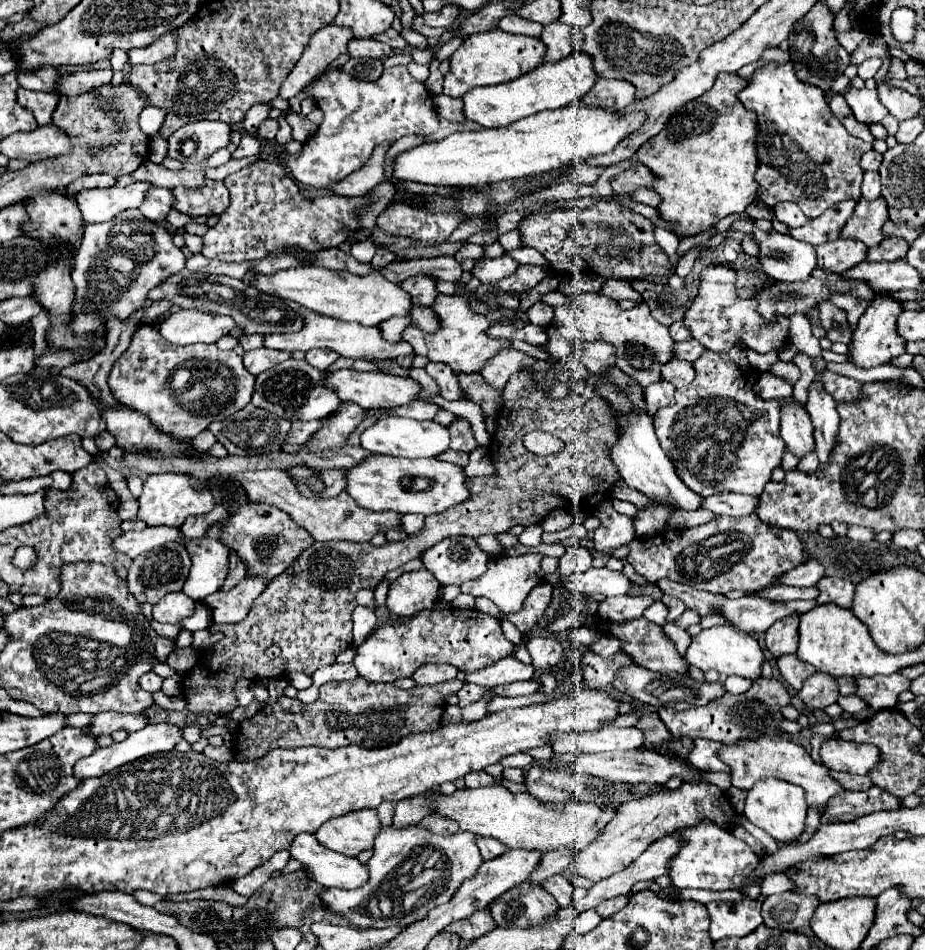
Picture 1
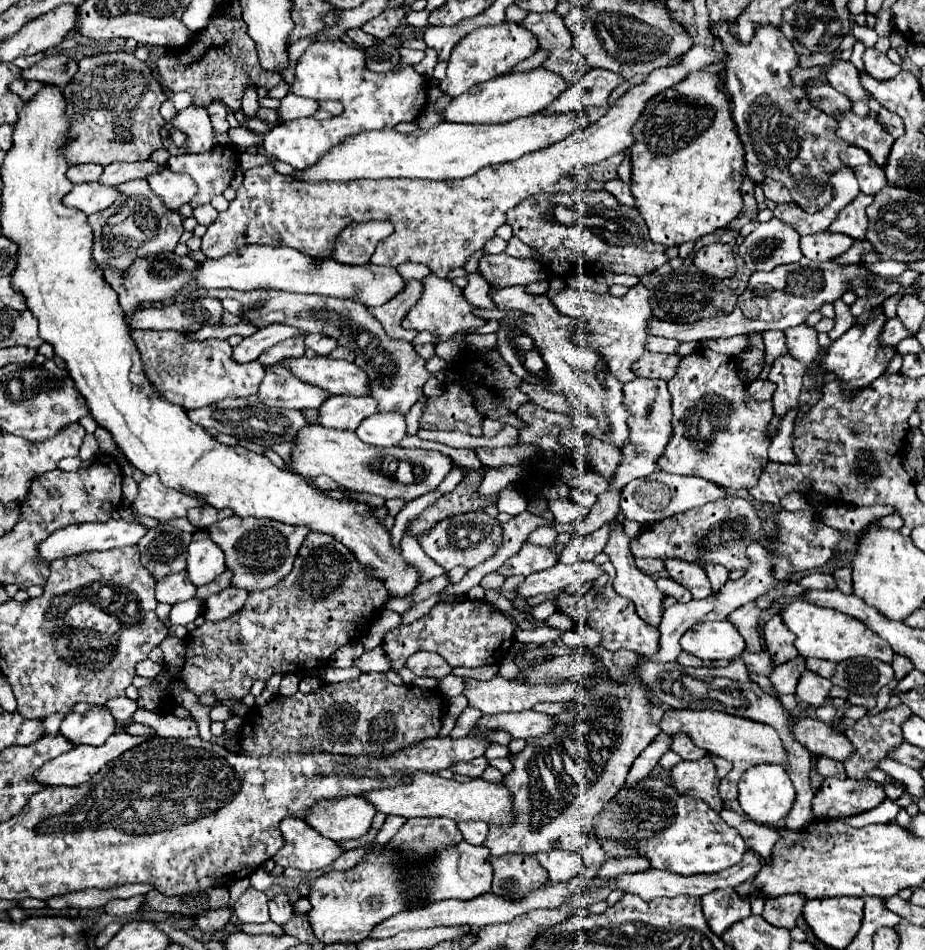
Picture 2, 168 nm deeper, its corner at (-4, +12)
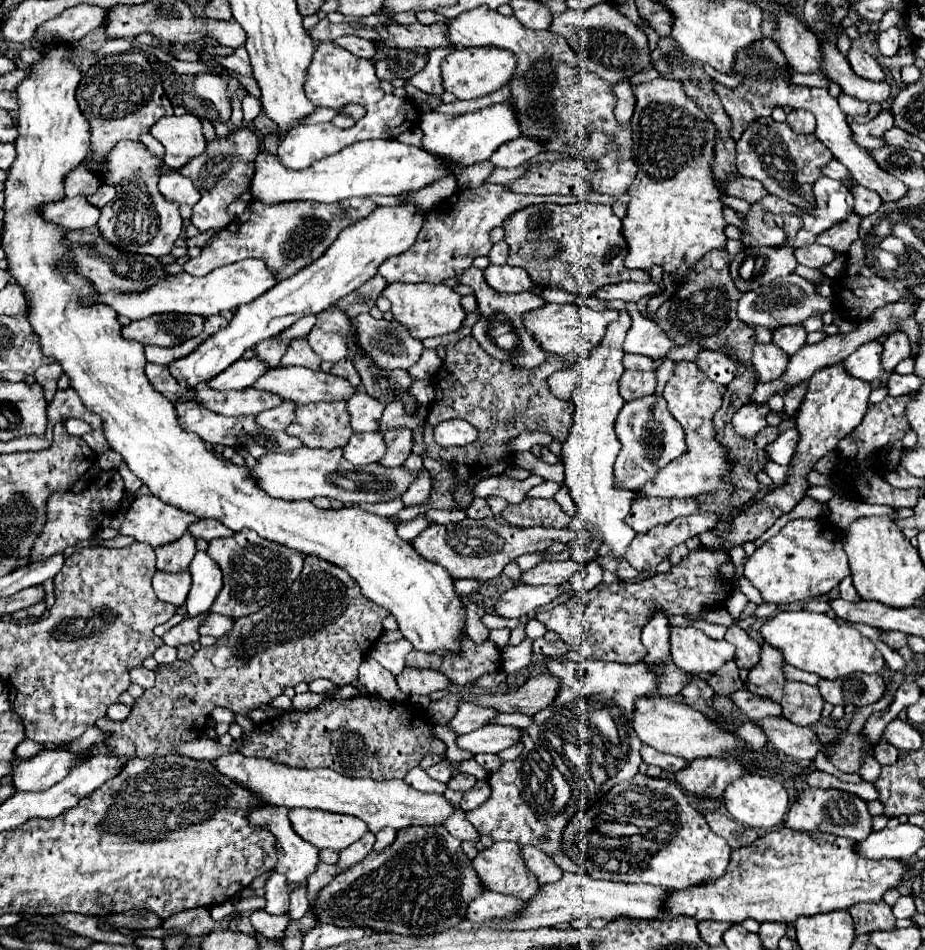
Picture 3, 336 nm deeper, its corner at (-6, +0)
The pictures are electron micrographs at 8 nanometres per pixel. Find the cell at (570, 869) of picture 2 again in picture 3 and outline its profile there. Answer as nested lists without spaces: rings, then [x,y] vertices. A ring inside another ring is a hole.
[[[521,846],[521,858],[525,866],[531,870],[531,874],[537,876],[537,882],[541,886],[549,882],[557,882],[557,878],[563,876],[563,870],[545,852],[533,846]]]

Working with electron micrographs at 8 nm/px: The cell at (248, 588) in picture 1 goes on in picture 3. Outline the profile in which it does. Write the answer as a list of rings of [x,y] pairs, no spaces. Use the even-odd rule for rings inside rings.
[[[209,614],[203,620],[203,624],[199,626],[199,634],[201,636],[209,634],[209,636],[215,636],[215,638],[221,638],[221,636],[225,636],[229,632],[231,626],[233,626],[233,620],[231,618],[221,616],[221,614]]]

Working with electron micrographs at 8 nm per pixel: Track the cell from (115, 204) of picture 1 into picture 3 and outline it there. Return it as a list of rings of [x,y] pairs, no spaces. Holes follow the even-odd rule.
[[[63,198],[61,202],[41,206],[41,216],[65,230],[77,230],[93,226],[99,220],[99,210],[85,198]]]

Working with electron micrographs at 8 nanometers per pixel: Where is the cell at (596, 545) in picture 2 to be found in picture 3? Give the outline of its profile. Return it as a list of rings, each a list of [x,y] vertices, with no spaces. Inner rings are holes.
[[[565,560],[565,562],[541,562],[539,566],[521,572],[519,576],[519,584],[563,584],[567,582],[581,566],[575,560]]]

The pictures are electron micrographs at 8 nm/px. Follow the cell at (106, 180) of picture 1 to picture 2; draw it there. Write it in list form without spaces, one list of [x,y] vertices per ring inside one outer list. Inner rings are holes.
[[[77,164],[77,166],[71,166],[67,170],[67,178],[73,184],[89,182],[89,180],[99,180],[101,174],[103,174],[103,166],[99,166],[99,164]]]

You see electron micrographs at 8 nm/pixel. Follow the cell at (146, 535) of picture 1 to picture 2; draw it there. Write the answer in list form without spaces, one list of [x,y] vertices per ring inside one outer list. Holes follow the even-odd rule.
[[[107,520],[107,522],[99,522],[99,524],[73,524],[73,526],[67,526],[67,528],[53,532],[39,546],[39,558],[53,562],[57,558],[83,554],[89,550],[111,550],[111,548],[123,548],[123,546],[135,546],[147,534],[147,530],[149,528],[143,524],[125,522],[125,520]]]

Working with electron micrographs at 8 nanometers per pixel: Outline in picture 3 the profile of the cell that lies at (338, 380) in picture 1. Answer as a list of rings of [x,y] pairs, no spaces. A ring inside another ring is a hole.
[[[293,366],[269,368],[261,378],[257,378],[257,382],[253,382],[253,388],[269,390],[293,400],[295,404],[349,400],[353,396],[353,386],[345,378]]]

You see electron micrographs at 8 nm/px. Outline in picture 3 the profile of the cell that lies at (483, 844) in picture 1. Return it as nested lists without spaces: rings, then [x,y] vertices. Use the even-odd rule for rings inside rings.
[[[457,808],[447,820],[445,820],[445,824],[443,824],[445,828],[447,828],[447,832],[449,834],[453,834],[455,838],[459,838],[459,840],[471,840],[471,842],[477,842],[479,840],[479,834],[477,834],[477,830],[475,830],[475,826],[465,818],[465,812],[461,810],[461,808]]]

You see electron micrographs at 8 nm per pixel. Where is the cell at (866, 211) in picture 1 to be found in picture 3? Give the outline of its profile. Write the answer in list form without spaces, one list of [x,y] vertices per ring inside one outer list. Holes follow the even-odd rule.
[[[849,214],[849,218],[845,218],[845,222],[841,222],[841,226],[833,226],[833,230],[825,230],[825,234],[821,234],[821,238],[817,238],[817,244],[829,246],[837,252],[847,252],[851,242],[857,240],[859,222],[861,222],[861,218],[857,218],[857,214]]]

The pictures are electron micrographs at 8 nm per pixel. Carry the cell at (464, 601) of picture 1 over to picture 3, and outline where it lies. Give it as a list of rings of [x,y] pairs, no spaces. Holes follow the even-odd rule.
[[[455,580],[455,586],[457,586],[457,592],[465,598],[465,596],[469,596],[471,592],[475,592],[477,590],[477,586],[479,586],[479,580]]]

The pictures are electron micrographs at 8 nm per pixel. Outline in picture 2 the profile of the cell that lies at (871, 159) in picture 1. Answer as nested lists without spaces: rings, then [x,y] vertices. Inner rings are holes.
[[[849,146],[845,152],[839,154],[839,158],[841,158],[843,164],[847,164],[847,166],[851,166],[851,168],[855,168],[855,166],[859,166],[859,164],[871,162],[869,154],[867,154],[863,148],[859,148],[859,146]]]

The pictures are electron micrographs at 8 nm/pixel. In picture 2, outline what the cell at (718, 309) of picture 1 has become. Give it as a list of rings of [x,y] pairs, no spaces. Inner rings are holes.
[[[709,244],[697,250],[693,264],[707,276],[711,278],[731,278],[737,272],[737,262],[735,254],[729,244]]]

